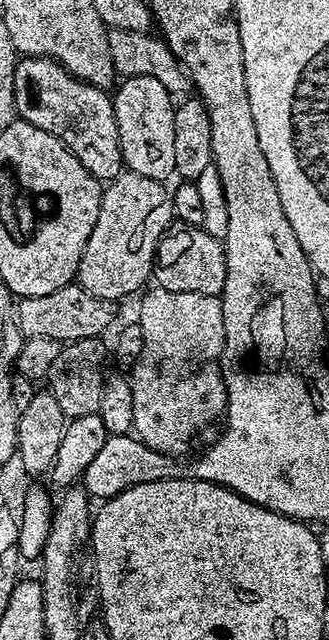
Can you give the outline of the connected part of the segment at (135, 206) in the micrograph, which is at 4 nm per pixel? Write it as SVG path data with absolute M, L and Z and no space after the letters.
M128 170L106 185L97 224L93 224L89 244L81 252L78 285L106 302L118 303L119 298L138 295L148 285L146 282L152 281L155 250L175 218L175 200L165 187L163 182Z

